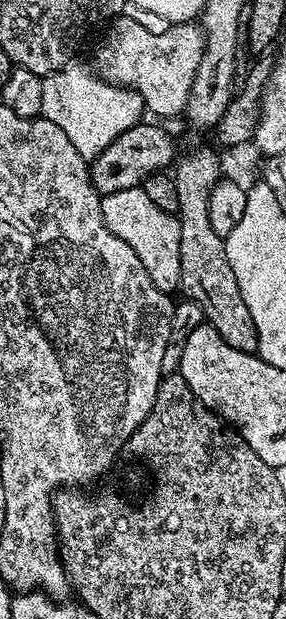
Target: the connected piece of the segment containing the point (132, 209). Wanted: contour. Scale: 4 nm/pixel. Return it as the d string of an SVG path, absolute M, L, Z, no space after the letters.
M142 187L117 190L117 194L102 197L101 214L105 218L105 226L109 226L109 230L113 230L113 234L117 234L117 238L127 243L133 254L141 258L141 266L145 266L153 286L162 292L174 293L179 288L181 278L181 230L178 215L161 210L161 206L151 201Z

